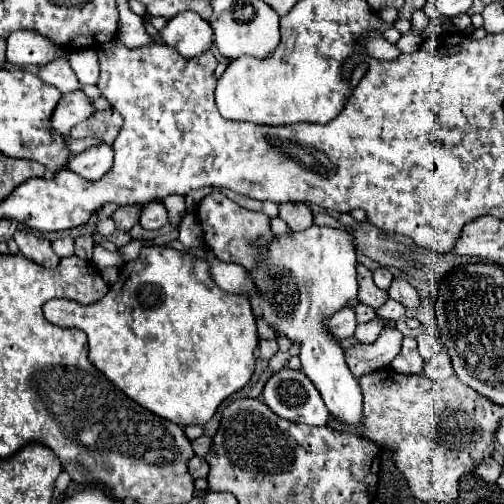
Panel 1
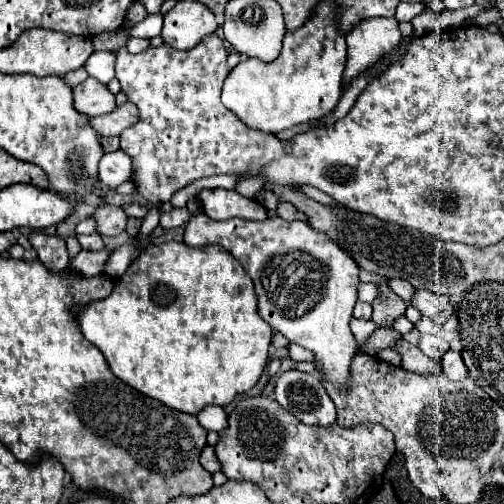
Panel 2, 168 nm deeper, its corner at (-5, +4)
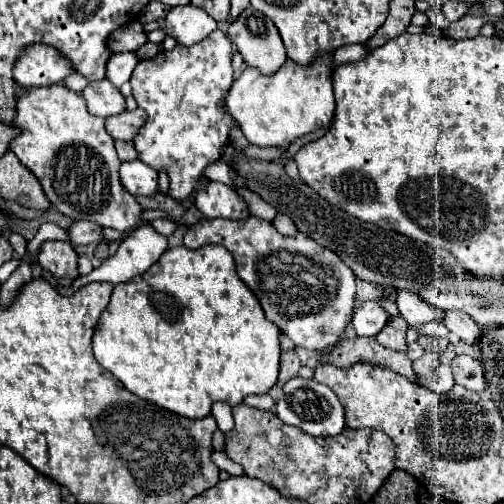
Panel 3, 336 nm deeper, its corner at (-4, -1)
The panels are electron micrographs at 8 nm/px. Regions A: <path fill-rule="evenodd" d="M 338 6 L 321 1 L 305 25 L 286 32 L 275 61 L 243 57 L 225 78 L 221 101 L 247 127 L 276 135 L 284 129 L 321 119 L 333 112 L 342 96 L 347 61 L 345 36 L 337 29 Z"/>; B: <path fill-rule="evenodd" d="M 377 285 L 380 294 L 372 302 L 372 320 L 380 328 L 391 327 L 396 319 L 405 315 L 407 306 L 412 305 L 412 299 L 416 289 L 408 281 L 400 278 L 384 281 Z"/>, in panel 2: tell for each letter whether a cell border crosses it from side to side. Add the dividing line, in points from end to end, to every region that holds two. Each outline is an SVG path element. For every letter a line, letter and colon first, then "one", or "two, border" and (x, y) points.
A: one
B: two, border (387, 281), (388, 286), (408, 305)

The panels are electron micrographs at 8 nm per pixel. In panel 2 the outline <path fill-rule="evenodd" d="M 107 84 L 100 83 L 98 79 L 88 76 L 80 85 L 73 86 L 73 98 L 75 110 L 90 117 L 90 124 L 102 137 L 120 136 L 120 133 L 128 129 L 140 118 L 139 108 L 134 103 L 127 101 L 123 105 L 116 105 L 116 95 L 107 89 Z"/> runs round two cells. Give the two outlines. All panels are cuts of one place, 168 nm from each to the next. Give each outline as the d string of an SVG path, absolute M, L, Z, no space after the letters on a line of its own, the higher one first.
M90 76L80 85L73 86L75 110L90 118L114 111L118 107L116 95L107 88L107 84Z
M127 101L110 113L90 118L90 124L99 133L100 138L115 137L120 136L121 132L135 124L139 118L139 108Z

